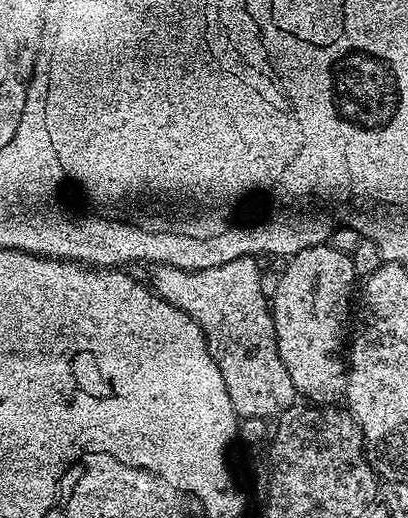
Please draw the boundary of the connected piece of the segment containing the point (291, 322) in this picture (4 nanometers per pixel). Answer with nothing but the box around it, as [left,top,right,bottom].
[272,242,356,406]

